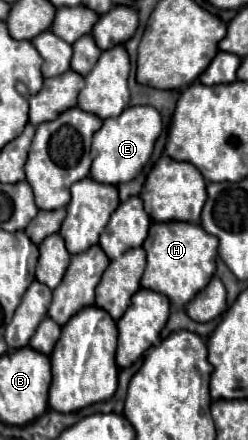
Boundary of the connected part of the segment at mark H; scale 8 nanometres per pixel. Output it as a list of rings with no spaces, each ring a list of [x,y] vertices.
[[[167,221],[167,223],[151,223],[149,237],[143,243],[143,249],[147,251],[147,267],[141,277],[141,287],[163,293],[171,299],[173,305],[185,307],[189,299],[215,273],[215,259],[217,259],[217,237],[203,231],[201,225],[185,223],[185,221]]]

